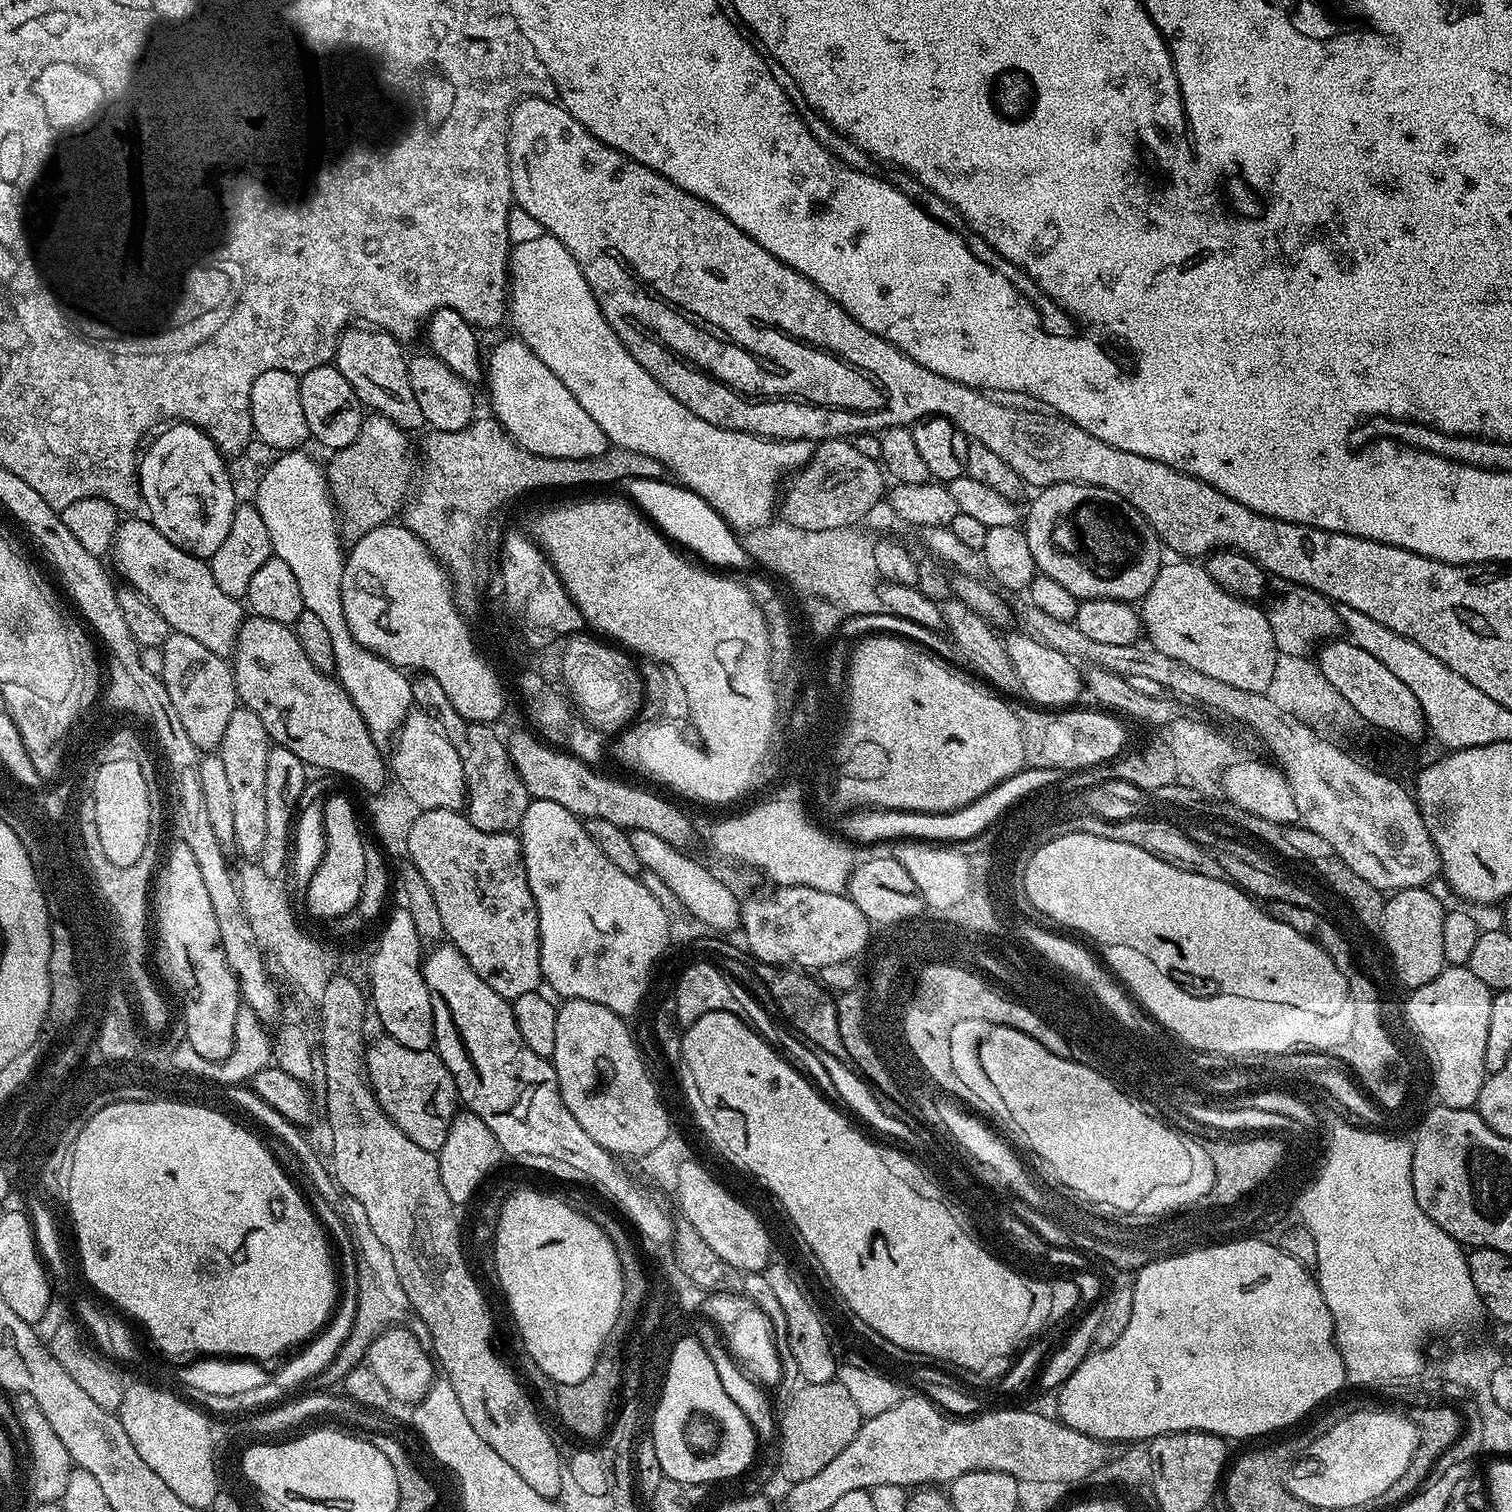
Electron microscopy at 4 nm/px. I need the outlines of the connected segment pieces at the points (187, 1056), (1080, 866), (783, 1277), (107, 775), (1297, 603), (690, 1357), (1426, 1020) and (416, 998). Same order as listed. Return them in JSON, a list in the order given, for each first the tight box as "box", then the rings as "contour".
[{"box":[167,1004,272,1086],"contour":[[[242,1004],[235,1018],[235,1042],[225,1060],[215,1061],[202,1058],[193,1043],[184,1042],[167,1055],[167,1067],[177,1075],[185,1075],[202,1079],[206,1082],[218,1082],[221,1086],[241,1085],[251,1081],[258,1071],[269,1067],[272,1060],[271,1037],[267,1027],[258,1019],[252,1008]]]},{"box":[1025,830,1346,1016],"contour":[[[1068,830],[1064,837],[1046,841],[1030,858],[1025,870],[1025,890],[1032,908],[1036,907],[1042,915],[1049,916],[1054,923],[1061,924],[1064,928],[1073,928],[1074,931],[1089,936],[1089,941],[1103,940],[1119,942],[1119,944],[1133,944],[1134,946],[1136,944],[1174,944],[1174,946],[1178,946],[1182,964],[1186,968],[1194,968],[1192,974],[1194,974],[1196,982],[1200,982],[1200,974],[1202,974],[1202,982],[1206,982],[1210,990],[1238,992],[1243,996],[1285,1001],[1290,1005],[1297,1005],[1299,1008],[1311,1009],[1312,1012],[1321,1013],[1323,1016],[1338,1014],[1341,1009],[1341,1001],[1346,995],[1344,980],[1340,980],[1340,976],[1336,976],[1336,968],[1332,968],[1330,958],[1322,955],[1320,945],[1308,936],[1298,934],[1298,930],[1286,926],[1286,922],[1278,922],[1272,918],[1247,892],[1243,892],[1229,881],[1219,881],[1216,878],[1188,873],[1187,870],[1177,868],[1174,864],[1168,864],[1165,860],[1154,858],[1154,854],[1146,854],[1146,850],[1138,850],[1138,846],[1126,846],[1126,842],[1114,842],[1110,838]]]},{"box":[764,1263,838,1384],"contour":[[[769,1263],[764,1277],[770,1282],[782,1311],[786,1314],[786,1334],[790,1342],[790,1350],[794,1354],[794,1362],[798,1362],[801,1377],[809,1384],[821,1384],[837,1379],[838,1357],[832,1350],[832,1343],[826,1338],[826,1330],[822,1326],[822,1318],[814,1310],[810,1302],[806,1302],[806,1294],[802,1294],[802,1286],[794,1282],[794,1274],[787,1263]]]},{"box":[94,760,150,868],"contour":[[[120,760],[106,762],[98,768],[94,778],[94,818],[98,826],[98,842],[102,842],[102,854],[119,868],[129,868],[142,858],[150,834],[150,799],[146,781],[138,762]]]},{"box":[1266,582,1341,656],"contour":[[[1284,582],[1279,587],[1266,600],[1268,621],[1270,630],[1274,630],[1277,653],[1308,656],[1312,647],[1315,649],[1321,642],[1333,641],[1341,635],[1340,611],[1331,600],[1301,584]]]},{"box":[653,1334,758,1486],"contour":[[[688,1334],[671,1345],[674,1363],[670,1365],[668,1388],[653,1416],[654,1448],[665,1477],[686,1484],[704,1486],[715,1480],[728,1480],[748,1472],[758,1452],[755,1430],[746,1414],[734,1402],[718,1379],[710,1354]]]},{"box":[1408,966,1493,1109],"contour":[[[1456,966],[1453,972],[1429,984],[1424,991],[1412,997],[1408,1024],[1415,1033],[1425,1035],[1428,1042],[1423,1053],[1433,1051],[1438,1062],[1437,1084],[1440,1093],[1435,1099],[1444,1098],[1443,1107],[1475,1109],[1476,1099],[1486,1079],[1486,1033],[1490,1030],[1490,1006],[1493,989],[1474,978],[1467,966]]]},{"box":[366,906,436,1050],"contour":[[[403,906],[397,907],[397,912],[390,912],[387,913],[388,921],[380,932],[380,941],[374,945],[371,953],[366,983],[370,989],[370,1004],[374,1016],[376,1012],[381,1026],[388,1031],[385,1033],[391,1039],[410,1050],[429,1050],[433,1047],[432,1039],[436,1036],[436,1016],[432,1013],[434,994],[424,981],[418,930],[414,930],[414,922]]]}]

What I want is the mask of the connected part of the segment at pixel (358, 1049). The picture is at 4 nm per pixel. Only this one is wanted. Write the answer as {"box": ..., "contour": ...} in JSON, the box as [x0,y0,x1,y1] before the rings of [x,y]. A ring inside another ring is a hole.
{"box":[318,974,562,1498],"contour":[[[332,974],[326,990],[320,992],[318,1003],[320,1045],[324,1051],[326,1070],[326,1096],[322,1106],[328,1110],[326,1117],[334,1138],[331,1175],[339,1191],[357,1200],[362,1210],[366,1210],[370,1230],[374,1230],[374,1235],[390,1253],[398,1282],[402,1282],[402,1290],[406,1290],[411,1311],[416,1311],[417,1318],[432,1335],[431,1355],[438,1361],[439,1367],[440,1364],[444,1367],[443,1375],[462,1405],[466,1422],[474,1426],[474,1431],[484,1439],[486,1446],[490,1446],[490,1450],[494,1450],[494,1454],[498,1454],[498,1458],[502,1458],[502,1462],[510,1462],[510,1466],[518,1470],[522,1482],[526,1482],[530,1490],[538,1490],[538,1494],[556,1498],[559,1494],[562,1456],[560,1460],[556,1444],[551,1434],[544,1429],[543,1422],[536,1417],[523,1386],[492,1349],[492,1312],[484,1301],[479,1282],[468,1269],[468,1260],[460,1245],[460,1224],[456,1221],[458,1208],[442,1186],[442,1178],[438,1174],[438,1155],[410,1142],[410,1138],[406,1138],[406,1134],[402,1134],[402,1130],[398,1130],[398,1126],[394,1126],[392,1119],[380,1109],[376,1095],[372,1092],[366,1071],[366,1044],[364,1048],[364,1015],[367,1012],[369,1015],[370,1004],[365,989],[348,977]]]}

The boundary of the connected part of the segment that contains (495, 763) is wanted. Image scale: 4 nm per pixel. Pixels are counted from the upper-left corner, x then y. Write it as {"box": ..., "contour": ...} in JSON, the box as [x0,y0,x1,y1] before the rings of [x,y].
{"box":[411,672,530,833],"contour":[[[429,672],[413,675],[411,682],[413,705],[432,717],[461,758],[467,788],[468,821],[478,826],[478,830],[515,833],[526,814],[530,797],[522,778],[518,778],[518,770],[512,765],[507,743],[502,736],[500,740],[492,724],[479,724],[462,718],[462,714],[450,706],[450,698],[446,698],[446,690],[442,690],[438,678]]]}

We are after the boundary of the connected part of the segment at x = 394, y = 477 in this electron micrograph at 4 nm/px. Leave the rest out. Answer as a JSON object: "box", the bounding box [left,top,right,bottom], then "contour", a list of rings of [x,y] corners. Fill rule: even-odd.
{"box":[326,414,414,545],"contour":[[[368,414],[362,422],[362,430],[358,430],[358,438],[354,438],[350,446],[331,453],[332,461],[326,464],[328,491],[338,509],[338,531],[345,545],[355,544],[358,538],[370,534],[370,530],[401,515],[414,484],[412,444],[408,436],[409,433],[390,422],[390,418]]]}

